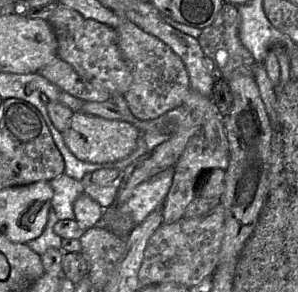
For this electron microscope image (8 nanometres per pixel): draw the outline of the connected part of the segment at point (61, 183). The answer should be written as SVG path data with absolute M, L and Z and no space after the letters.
M63 173L50 180L50 185L53 189L51 209L55 211L58 219L75 220L73 205L84 191L81 182Z

